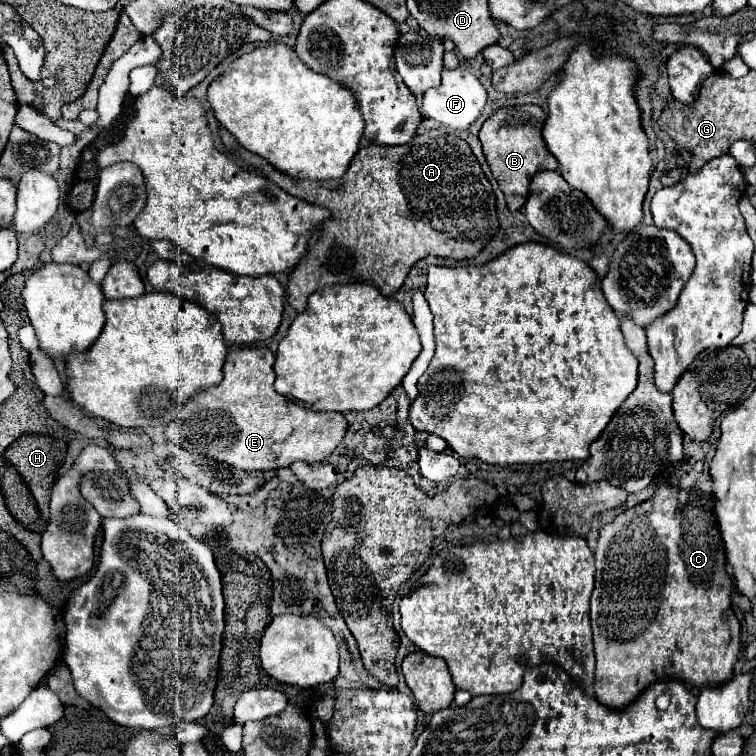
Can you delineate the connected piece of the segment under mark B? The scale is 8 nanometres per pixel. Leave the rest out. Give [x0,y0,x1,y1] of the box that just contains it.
[479,105,557,211]

